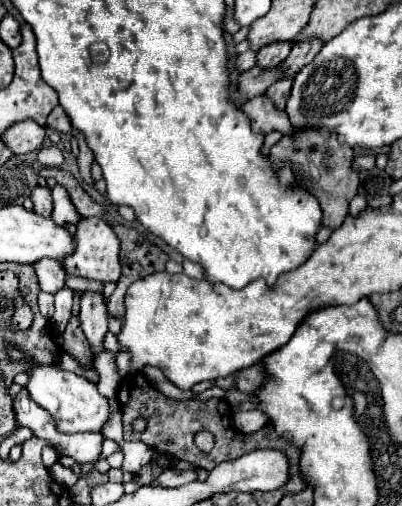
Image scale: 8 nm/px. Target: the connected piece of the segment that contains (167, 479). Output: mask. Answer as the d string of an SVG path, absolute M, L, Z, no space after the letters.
M167 467L161 475L159 475L159 485L163 487L179 487L191 481L197 481L197 473L195 471L177 471L173 467Z

